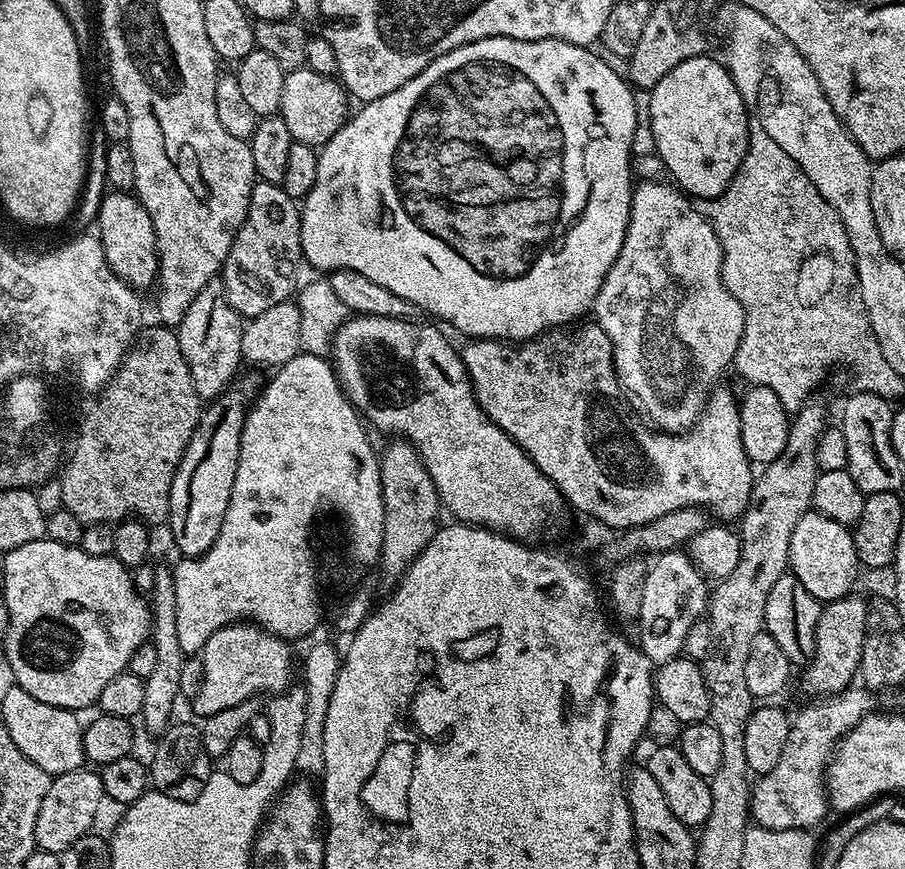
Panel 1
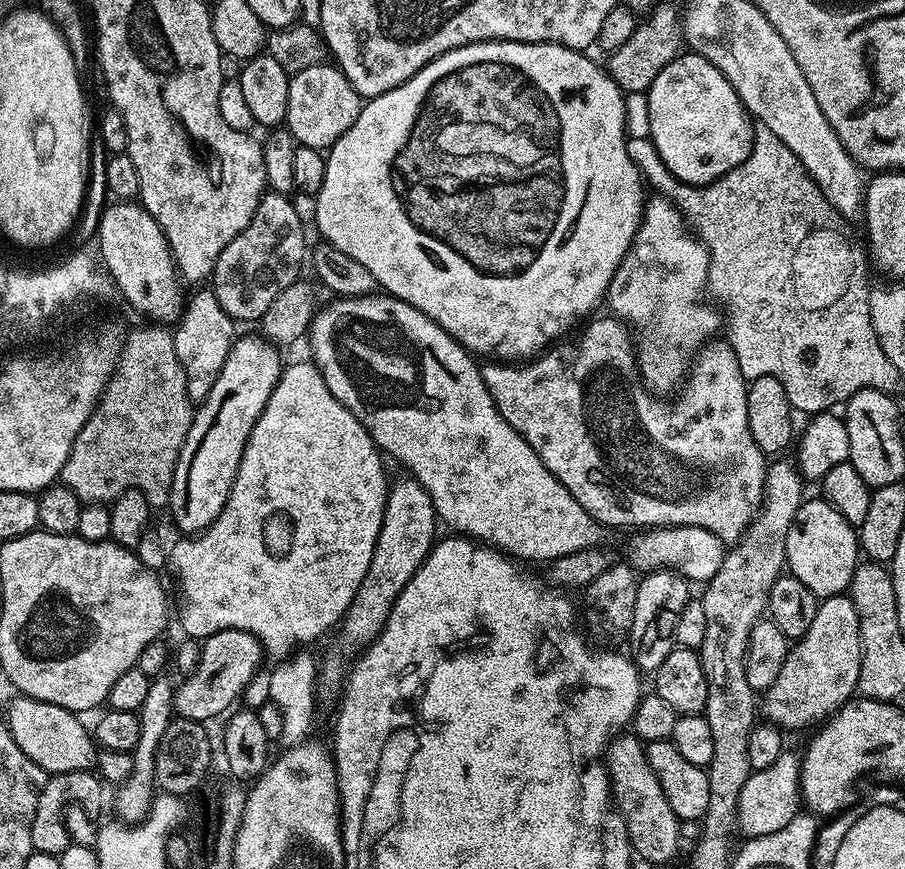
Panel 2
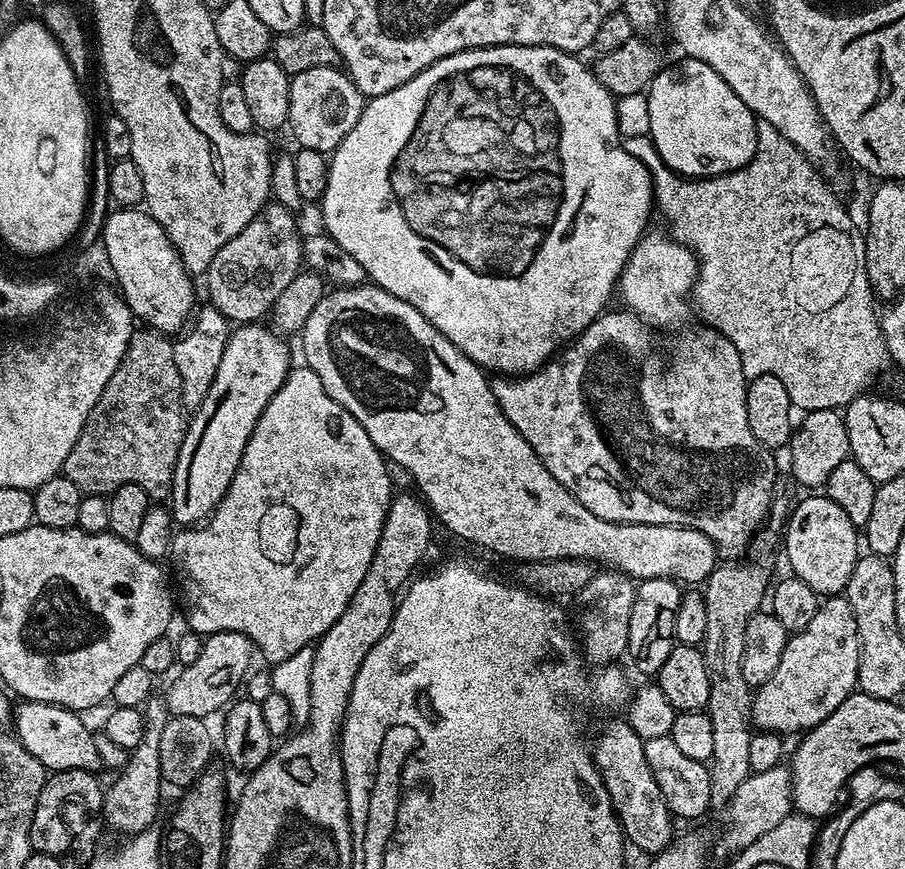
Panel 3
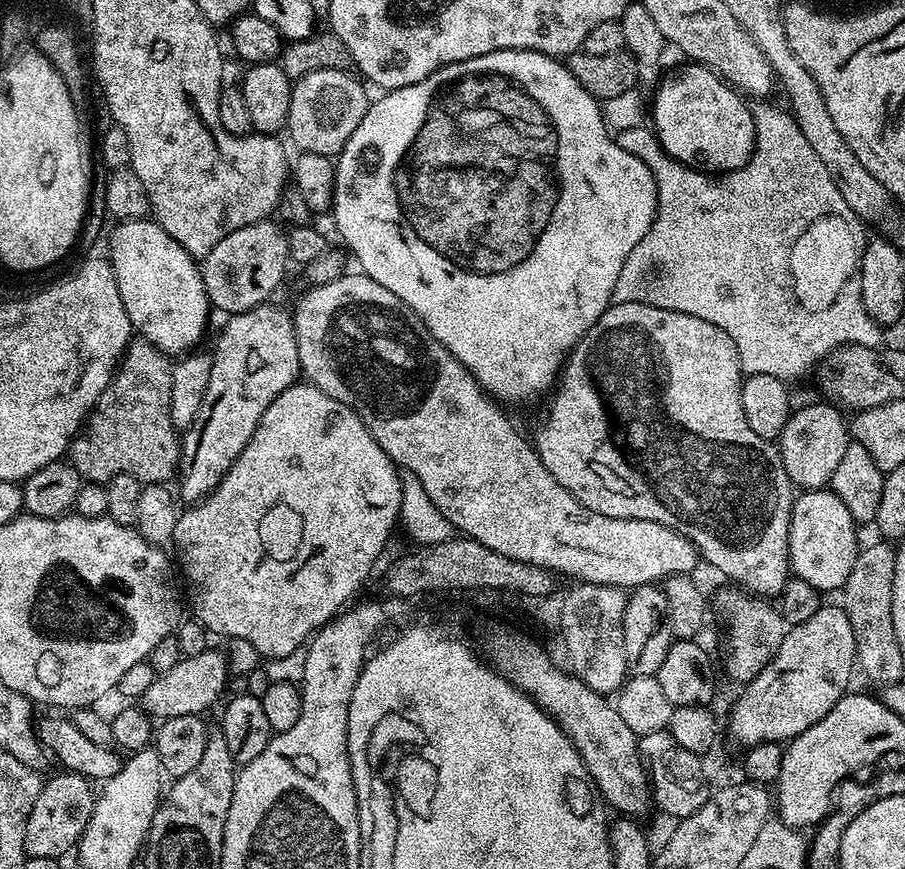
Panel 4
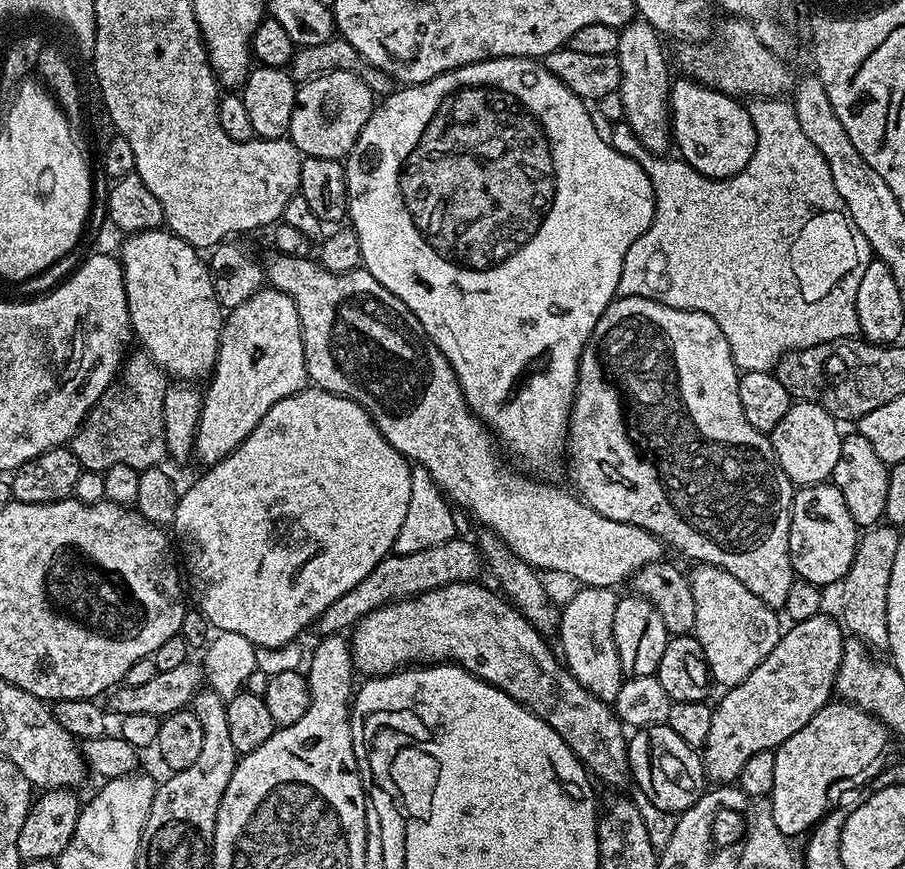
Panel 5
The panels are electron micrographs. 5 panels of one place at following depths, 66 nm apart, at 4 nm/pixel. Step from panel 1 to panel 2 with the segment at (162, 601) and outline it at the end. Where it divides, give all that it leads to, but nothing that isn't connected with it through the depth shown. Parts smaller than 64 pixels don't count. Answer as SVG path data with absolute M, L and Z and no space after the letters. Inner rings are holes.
M162 675L152 680L150 690L146 693L146 699L142 701L142 706L138 713L140 717L140 737L138 738L136 751L132 753L134 770L127 783L115 789L116 812L120 815L117 817L123 818L128 822L143 820L148 815L148 811L152 805L156 782L154 762L156 761L158 742L162 738L162 734L166 734L166 726L173 720L176 706L176 688L168 679L167 675Z

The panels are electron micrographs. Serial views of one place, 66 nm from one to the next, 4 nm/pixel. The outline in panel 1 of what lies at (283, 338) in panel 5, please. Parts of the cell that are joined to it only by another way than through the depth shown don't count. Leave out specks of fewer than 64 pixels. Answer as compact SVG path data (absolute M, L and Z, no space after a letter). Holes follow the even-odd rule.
M229 387L203 409L198 426L190 438L190 446L186 446L186 454L182 454L182 462L172 479L166 524L167 527L172 527L172 540L176 543L177 550L181 552L179 555L184 558L203 556L206 550L210 550L210 546L214 546L214 538L218 538L218 530L222 530L226 506L230 506L230 494L234 490L234 474L238 470L244 418L250 407L250 396L248 400L247 394L236 387Z

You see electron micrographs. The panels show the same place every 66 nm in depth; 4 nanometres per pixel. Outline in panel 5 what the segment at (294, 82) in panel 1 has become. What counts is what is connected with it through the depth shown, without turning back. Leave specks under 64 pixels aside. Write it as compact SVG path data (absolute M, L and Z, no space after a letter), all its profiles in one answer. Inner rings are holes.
M331 72L325 76L315 76L297 87L287 139L300 151L301 157L343 161L372 117L373 107L372 89L355 72Z

